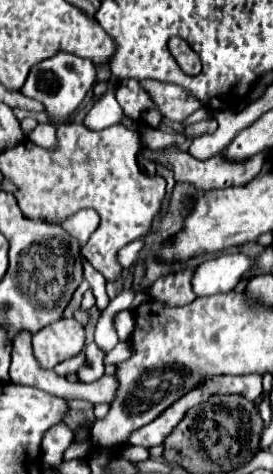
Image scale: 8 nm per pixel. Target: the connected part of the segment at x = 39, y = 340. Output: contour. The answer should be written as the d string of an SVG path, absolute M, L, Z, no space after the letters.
M65 318L45 326L33 336L33 352L43 368L77 356L85 346L85 330L75 318Z

